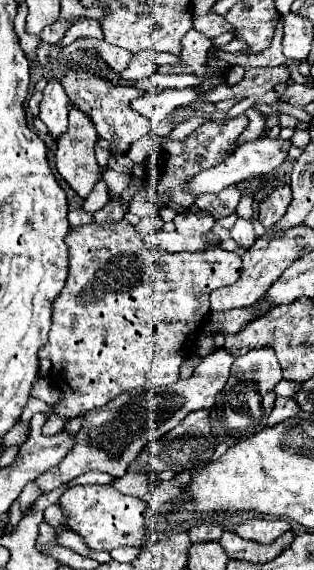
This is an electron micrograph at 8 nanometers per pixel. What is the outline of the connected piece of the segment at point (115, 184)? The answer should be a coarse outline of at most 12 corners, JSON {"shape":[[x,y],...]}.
{"shape":[[103,172],[107,182],[109,198],[119,194],[129,186],[129,176],[113,172]]}

